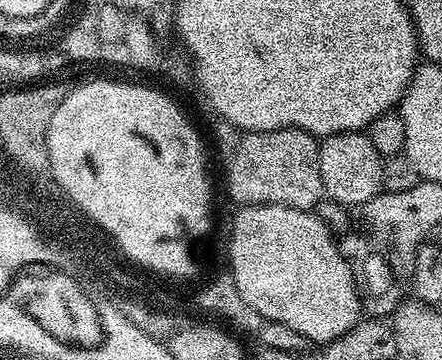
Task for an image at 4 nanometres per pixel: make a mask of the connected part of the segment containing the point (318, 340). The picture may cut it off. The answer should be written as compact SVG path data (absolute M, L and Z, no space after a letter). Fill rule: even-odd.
M277 204L241 206L234 212L235 217L230 219L233 242L229 246L229 273L237 284L237 292L241 292L249 308L253 308L267 322L293 328L293 332L316 344L326 344L345 336L345 332L361 321L361 291L355 281L355 271L351 269L341 246L335 243L336 235L331 227L318 213Z

